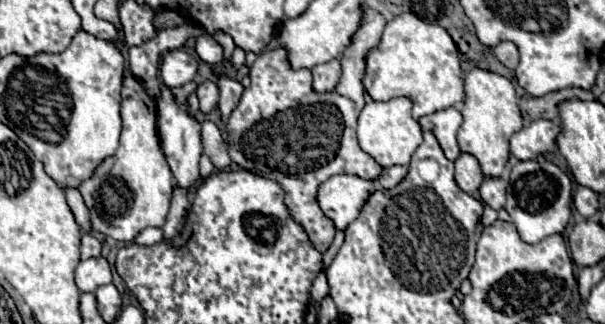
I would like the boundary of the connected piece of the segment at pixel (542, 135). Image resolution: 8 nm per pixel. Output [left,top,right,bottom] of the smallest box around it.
[510,120,560,160]

